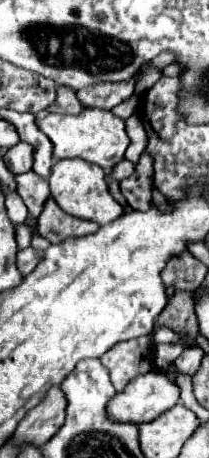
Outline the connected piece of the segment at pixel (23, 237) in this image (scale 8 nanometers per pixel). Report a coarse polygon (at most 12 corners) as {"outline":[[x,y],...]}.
{"outline":[[23,223],[17,227],[17,245],[27,249],[31,229]]}

